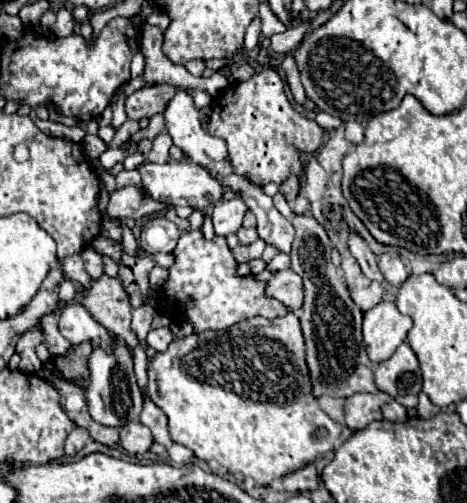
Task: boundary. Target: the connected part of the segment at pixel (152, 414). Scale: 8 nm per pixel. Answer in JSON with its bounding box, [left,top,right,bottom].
[141,388,173,446]

